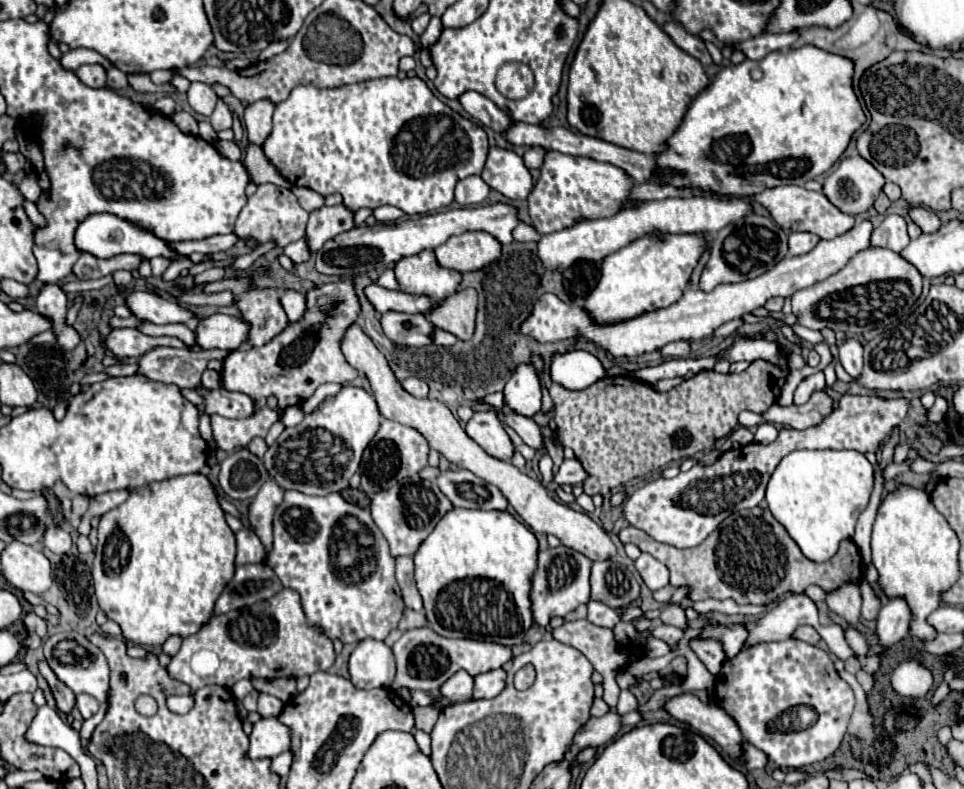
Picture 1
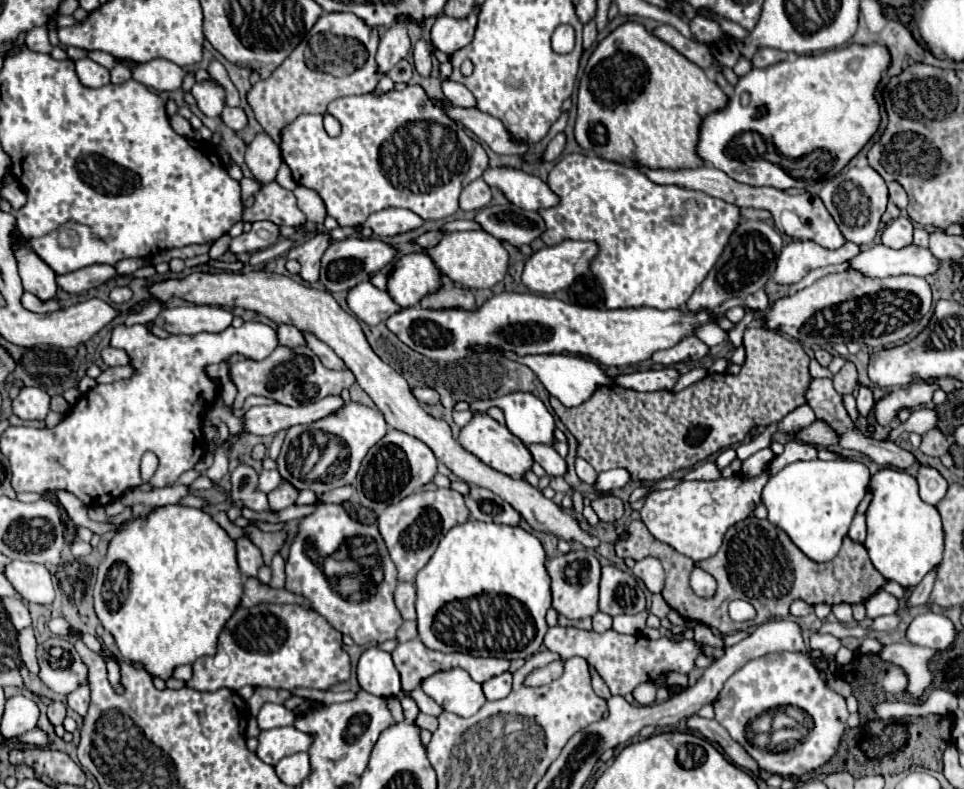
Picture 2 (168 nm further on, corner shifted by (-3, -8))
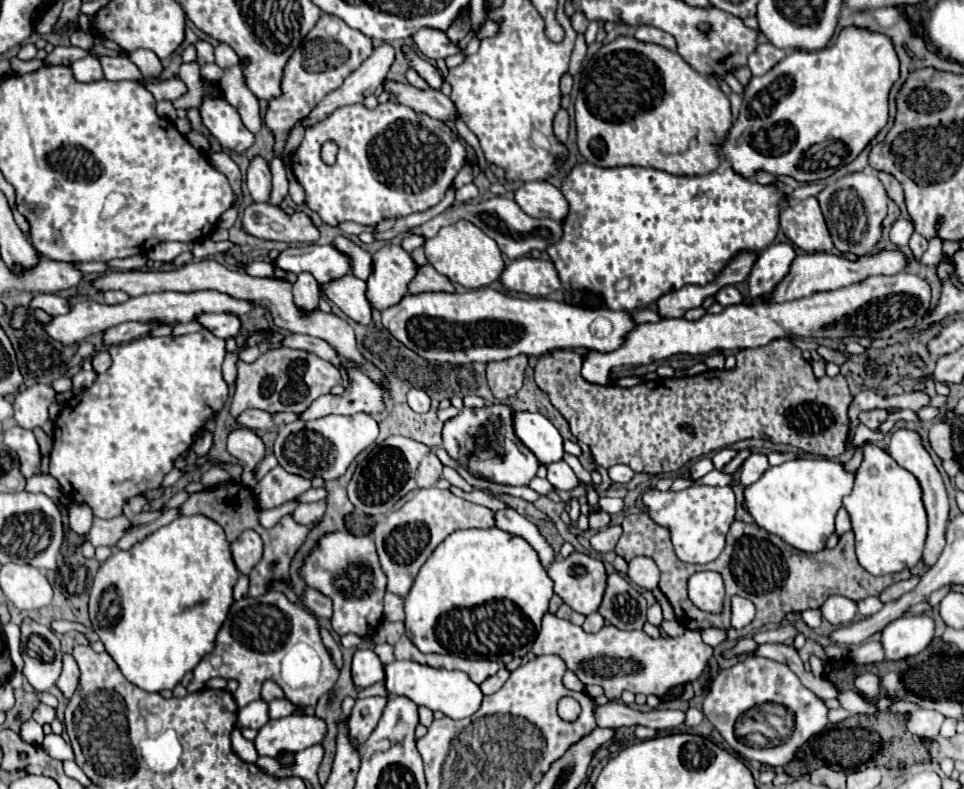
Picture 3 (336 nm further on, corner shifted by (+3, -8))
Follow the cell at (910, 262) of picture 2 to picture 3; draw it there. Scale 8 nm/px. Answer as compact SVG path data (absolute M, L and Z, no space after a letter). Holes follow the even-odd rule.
M879 250L873 254L863 254L857 256L857 260L847 260L843 256L835 256L835 254L827 254L827 252L817 252L817 254L799 254L793 264L791 270L787 274L787 278L777 284L775 292L773 292L773 300L775 302L785 302L785 300L799 300L799 298L807 298L811 294L817 292L827 292L827 290L837 290L843 286L851 286L857 282L867 280L869 276L893 276L905 270L905 266L909 264L909 258L901 252L901 250Z

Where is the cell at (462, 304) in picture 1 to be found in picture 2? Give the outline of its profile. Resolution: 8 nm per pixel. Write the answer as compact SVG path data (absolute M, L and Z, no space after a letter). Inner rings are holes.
M443 284L437 292L427 294L419 306L425 308L445 308L445 306L461 306L465 310L471 310L475 306L475 298L467 288L459 288L459 286L451 286L451 284Z

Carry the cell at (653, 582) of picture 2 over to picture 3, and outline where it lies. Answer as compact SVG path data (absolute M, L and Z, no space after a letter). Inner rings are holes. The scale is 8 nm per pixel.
M637 556L629 562L627 576L645 590L655 590L659 582L659 568L657 564L647 556Z

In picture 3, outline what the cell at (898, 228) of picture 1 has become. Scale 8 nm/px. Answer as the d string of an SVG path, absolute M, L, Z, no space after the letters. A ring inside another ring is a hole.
M897 218L891 232L889 232L889 238L895 246L907 246L909 242L909 236L913 234L913 224L909 220L903 220L903 218Z

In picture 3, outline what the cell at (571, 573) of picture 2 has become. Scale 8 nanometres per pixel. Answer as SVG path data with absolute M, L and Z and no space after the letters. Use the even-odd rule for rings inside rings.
M573 552L567 558L555 558L555 562L551 562L551 566L547 566L547 574L555 582L555 594L567 606L571 606L571 610L587 616L599 608L603 592L605 592L605 580L607 580L607 572L605 572L605 566L601 560L581 554L581 552Z

